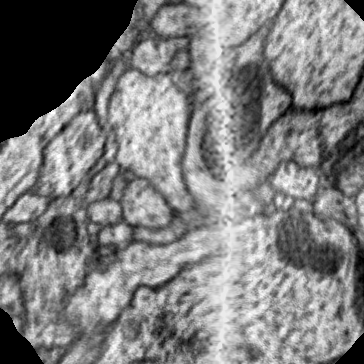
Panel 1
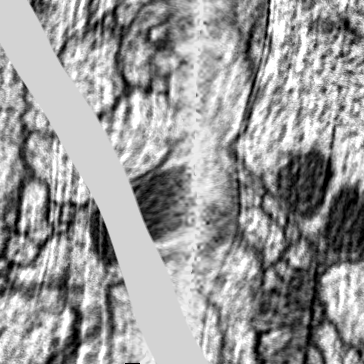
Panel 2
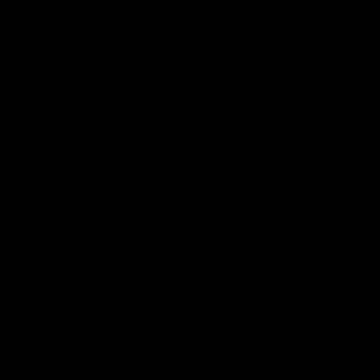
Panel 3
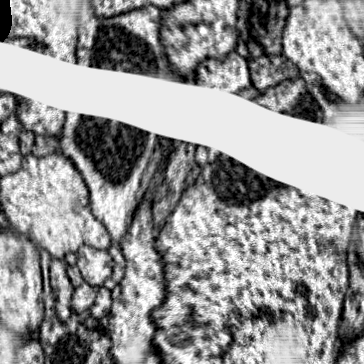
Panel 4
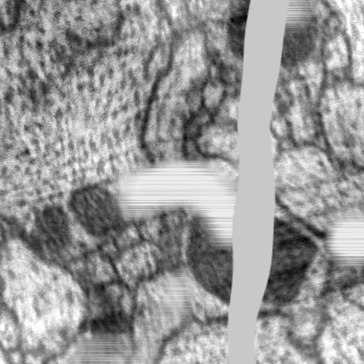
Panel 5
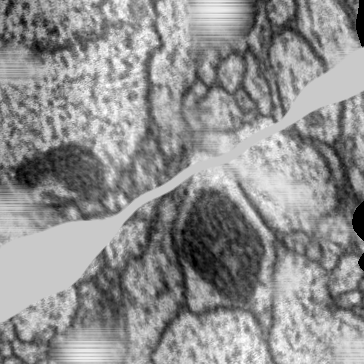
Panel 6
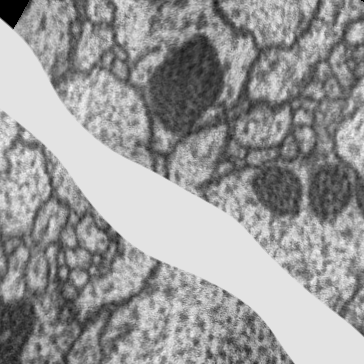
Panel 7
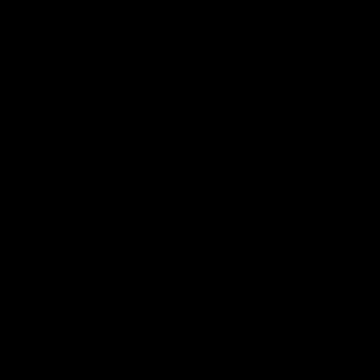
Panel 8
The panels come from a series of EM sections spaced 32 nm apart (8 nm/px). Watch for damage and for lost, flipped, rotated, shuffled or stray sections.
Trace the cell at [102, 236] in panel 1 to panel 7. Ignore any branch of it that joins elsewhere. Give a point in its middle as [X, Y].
[78, 277]

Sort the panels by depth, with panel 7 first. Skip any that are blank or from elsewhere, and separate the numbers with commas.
7, 2, 5, 4, 6, 1

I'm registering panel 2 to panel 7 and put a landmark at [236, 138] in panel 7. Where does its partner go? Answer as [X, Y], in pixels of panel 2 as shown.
[245, 210]

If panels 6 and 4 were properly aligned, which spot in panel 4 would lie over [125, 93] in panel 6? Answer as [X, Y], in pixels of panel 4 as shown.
[185, 264]

